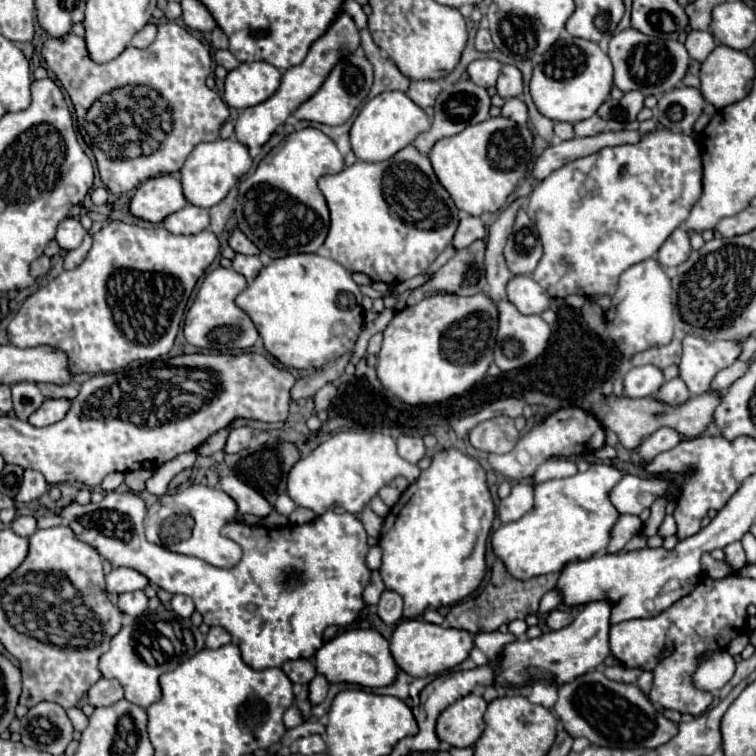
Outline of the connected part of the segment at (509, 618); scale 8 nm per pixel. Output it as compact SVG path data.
M497 562L493 566L491 572L491 580L489 584L481 590L479 596L469 596L467 600L455 604L449 608L445 620L449 626L457 628L457 630L467 630L471 636L479 634L481 628L483 632L493 632L497 630L501 624L509 624L517 618L525 618L527 614L537 614L539 608L539 600L545 592L549 592L557 582L557 574L545 574L545 576L535 576L527 582L519 582L515 578L511 578L507 574L507 570L503 568L501 562Z

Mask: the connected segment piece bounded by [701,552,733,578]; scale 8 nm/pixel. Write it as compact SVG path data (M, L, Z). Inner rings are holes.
M709 552L703 554L701 566L703 566L703 570L707 572L707 576L711 576L711 578L723 578L723 576L729 576L729 574L733 572L725 562L719 562L719 560L711 558Z

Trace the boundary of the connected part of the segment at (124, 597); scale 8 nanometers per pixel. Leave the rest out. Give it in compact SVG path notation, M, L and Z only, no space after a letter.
M131 592L131 594L119 594L117 606L121 612L129 616L141 616L147 610L147 596L143 592Z

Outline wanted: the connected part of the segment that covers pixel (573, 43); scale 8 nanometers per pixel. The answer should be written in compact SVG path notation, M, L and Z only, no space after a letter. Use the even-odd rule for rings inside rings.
M583 38L557 40L551 50L547 50L541 62L533 68L529 82L531 98L537 110L549 120L559 122L581 122L591 118L597 108L609 98L613 86L613 66L609 56L595 44Z

